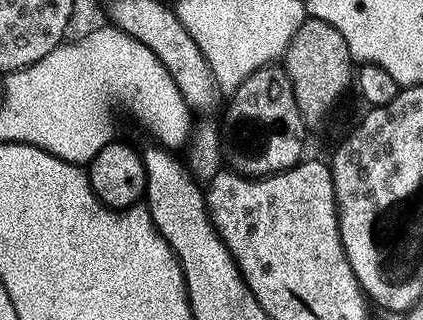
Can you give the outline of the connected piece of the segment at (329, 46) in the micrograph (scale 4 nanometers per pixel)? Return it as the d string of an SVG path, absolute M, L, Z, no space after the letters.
M304 19L297 34L293 34L293 42L289 42L281 57L281 66L293 82L293 94L297 110L301 110L303 115L303 123L311 130L315 130L338 106L347 87L350 89L353 84L353 61L349 46L345 46L345 38L341 38L341 34L337 34L337 30L333 30L333 26L324 20Z

